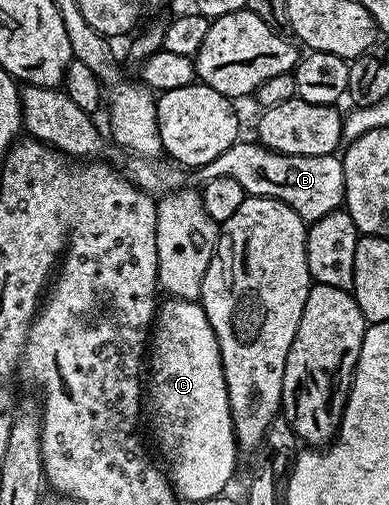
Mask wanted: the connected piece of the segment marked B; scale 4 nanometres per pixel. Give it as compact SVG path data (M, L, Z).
M237 141L204 166L197 168L197 182L210 178L237 179L247 196L276 198L290 207L306 223L330 215L344 205L346 175L343 160L336 153L330 155L286 155L266 148L258 141Z

